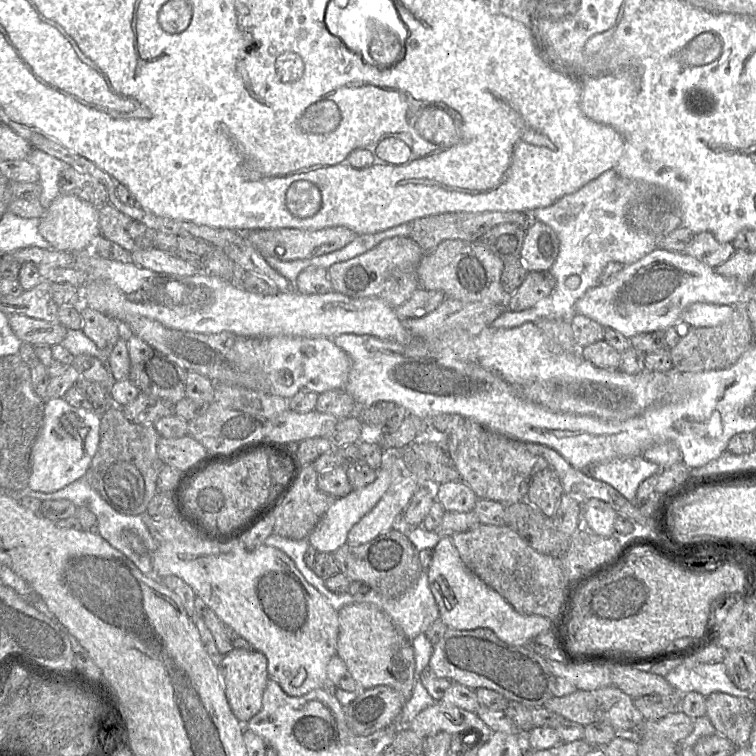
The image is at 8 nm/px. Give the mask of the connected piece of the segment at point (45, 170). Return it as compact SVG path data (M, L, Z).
M32 149L26 160L39 170L38 183L41 186L39 202L46 210L60 195L59 179L66 164L60 159L38 149Z

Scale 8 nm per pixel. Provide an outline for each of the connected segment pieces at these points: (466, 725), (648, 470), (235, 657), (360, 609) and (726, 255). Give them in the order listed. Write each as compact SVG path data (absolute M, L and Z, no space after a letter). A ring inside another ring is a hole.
M441 700L419 712L408 728L421 738L438 732L447 732L451 735L476 732L478 743L487 742L494 733L476 713Z
M636 456L597 464L587 472L591 477L612 486L630 503L636 504L636 492L640 483L661 469L642 456Z
M253 648L234 649L224 655L219 673L233 714L243 725L246 724L262 708L263 693L269 680L266 657Z
M352 603L338 610L339 634L336 656L346 664L360 689L386 685L397 690L406 702L415 685L415 659L411 640L378 606Z
M702 232L694 236L683 253L716 268L730 259L735 251L731 243L721 243L711 233Z

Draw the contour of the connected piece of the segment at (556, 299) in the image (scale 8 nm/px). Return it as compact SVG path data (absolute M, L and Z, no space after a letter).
M615 169L605 171L577 191L562 196L549 206L524 213L550 226L559 239L558 256L549 269L556 280L556 285L549 296L541 299L532 308L521 312L505 309L490 325L494 328L509 329L543 319L571 321L576 314L575 303L589 289L599 284L599 277L609 262L628 266L657 249L666 235L682 226L678 208L667 191L650 183L623 178Z

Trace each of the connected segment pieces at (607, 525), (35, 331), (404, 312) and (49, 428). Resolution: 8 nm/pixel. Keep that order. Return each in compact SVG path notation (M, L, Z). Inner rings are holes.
M590 499L582 505L582 526L602 537L612 537L615 533L615 510L607 503Z
M8 315L9 325L14 334L23 342L33 346L54 346L66 336L67 328L59 322L30 318L24 315Z
M418 288L404 304L395 308L400 320L419 319L434 311L447 299L440 290Z
M63 397L46 399L43 425L30 456L28 487L52 493L82 478L98 450L100 422L101 415L74 407Z

